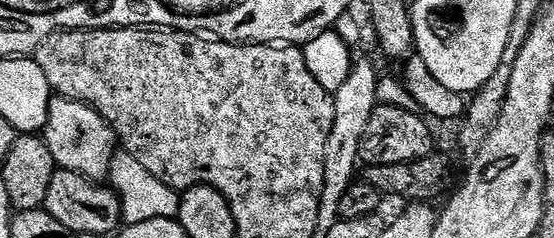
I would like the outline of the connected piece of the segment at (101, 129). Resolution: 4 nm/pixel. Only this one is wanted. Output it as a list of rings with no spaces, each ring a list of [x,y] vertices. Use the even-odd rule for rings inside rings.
[[[50,97],[43,137],[59,170],[75,172],[90,180],[108,179],[111,160],[119,153],[119,139],[111,124],[93,106],[70,98]]]

